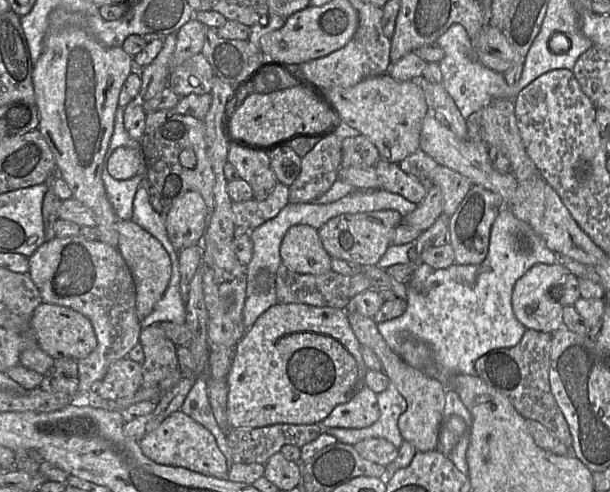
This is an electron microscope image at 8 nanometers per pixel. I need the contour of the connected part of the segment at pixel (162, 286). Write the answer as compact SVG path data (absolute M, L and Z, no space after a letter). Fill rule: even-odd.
M119 220L117 250L129 267L136 291L136 313L142 320L164 295L171 277L171 259L161 243L132 220Z

